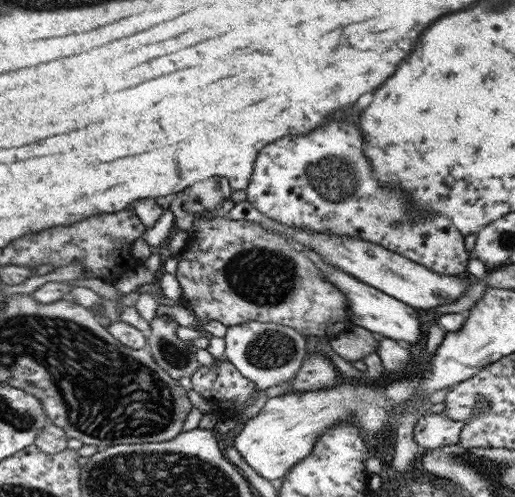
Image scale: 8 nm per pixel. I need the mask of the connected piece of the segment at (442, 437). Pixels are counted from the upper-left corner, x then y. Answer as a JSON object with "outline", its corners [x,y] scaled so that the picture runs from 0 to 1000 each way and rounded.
{"outline":[[[827,827],[823,831],[823,859],[827,863],[816,863],[816,851],[812,851],[806,857],[802,881],[812,895],[817,895],[829,907],[850,899],[885,895],[893,887],[901,855],[901,849],[872,843],[860,829],[837,835]]]}

